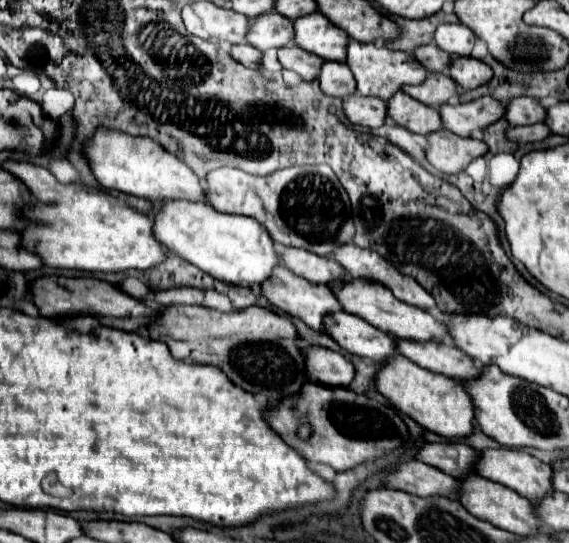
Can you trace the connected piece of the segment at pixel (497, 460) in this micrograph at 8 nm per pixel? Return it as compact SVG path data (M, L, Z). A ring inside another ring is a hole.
M485 450L479 474L513 488L531 502L539 502L553 492L553 468L523 450Z

